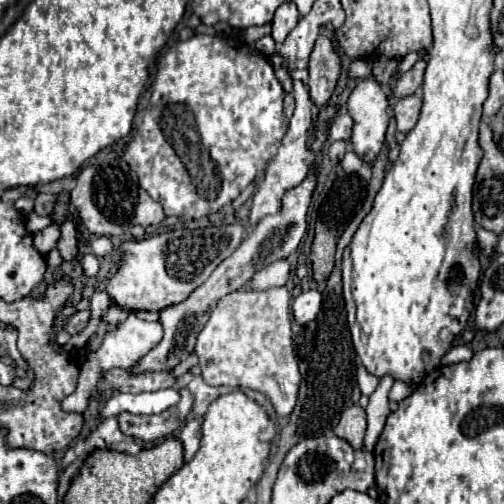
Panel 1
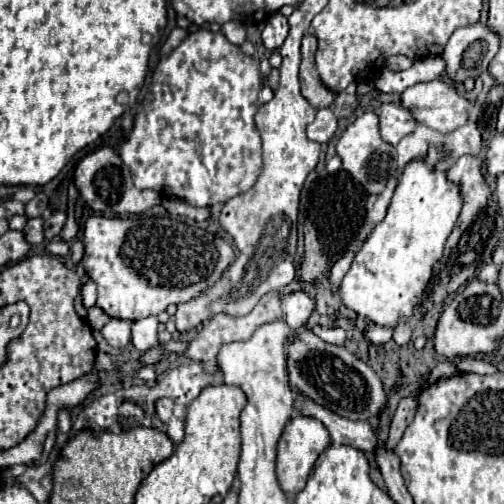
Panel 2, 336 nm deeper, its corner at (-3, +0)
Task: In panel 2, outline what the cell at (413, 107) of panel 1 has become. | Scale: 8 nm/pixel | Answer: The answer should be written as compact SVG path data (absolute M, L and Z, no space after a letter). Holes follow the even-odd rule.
M382 104L380 106L380 134L384 142L396 146L404 136L408 136L416 128L416 120L412 114L400 104Z

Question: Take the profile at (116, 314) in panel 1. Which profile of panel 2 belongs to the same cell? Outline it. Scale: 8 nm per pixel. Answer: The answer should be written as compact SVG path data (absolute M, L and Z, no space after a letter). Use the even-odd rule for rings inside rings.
M98 306L88 308L88 324L90 324L94 330L102 330L102 326L104 326L108 320L110 320L110 318L108 318Z

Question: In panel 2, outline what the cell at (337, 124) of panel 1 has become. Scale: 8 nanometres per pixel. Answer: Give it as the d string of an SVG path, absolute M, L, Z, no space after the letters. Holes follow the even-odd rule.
M320 108L316 112L316 118L312 124L308 124L306 128L306 136L314 142L328 142L332 138L332 134L338 128L338 120L334 116L334 112L330 108Z

